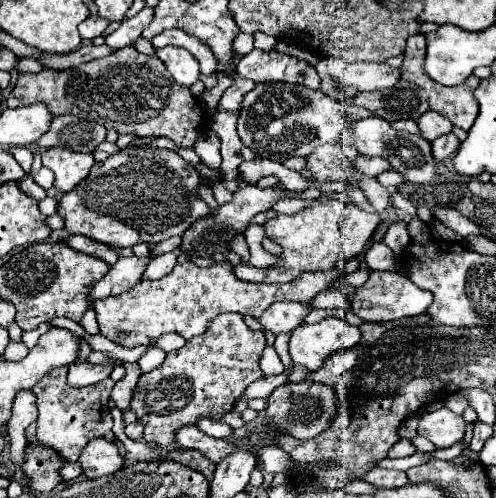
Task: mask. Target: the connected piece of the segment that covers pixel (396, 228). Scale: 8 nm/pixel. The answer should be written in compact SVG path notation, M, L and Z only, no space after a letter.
M393 222L391 226L389 226L389 230L387 230L387 236L383 238L383 242L399 256L401 252L403 252L403 248L411 242L411 238L409 238L409 232L407 232L407 224L405 222Z

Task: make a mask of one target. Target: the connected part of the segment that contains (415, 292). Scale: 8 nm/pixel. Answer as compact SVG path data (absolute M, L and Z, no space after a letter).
M371 272L369 280L363 288L357 288L357 292L349 298L353 312L365 320L365 322L389 322L399 320L405 316L417 316L423 314L429 304L433 302L433 294L429 290L417 288L405 274L401 272Z

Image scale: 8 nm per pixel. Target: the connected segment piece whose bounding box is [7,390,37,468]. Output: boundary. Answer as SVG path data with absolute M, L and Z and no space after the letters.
M23 390L17 394L17 400L13 402L13 416L7 424L7 434L11 438L11 460L17 468L23 464L23 450L27 446L25 430L27 426L37 420L37 402L35 402L33 390Z

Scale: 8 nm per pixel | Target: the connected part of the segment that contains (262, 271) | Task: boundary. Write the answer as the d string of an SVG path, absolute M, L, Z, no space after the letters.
M337 200L317 202L313 208L307 208L295 216L277 216L275 220L265 222L265 236L281 246L279 260L269 268L255 268L249 262L239 262L233 266L233 274L245 282L291 282L303 272L329 270L339 266L339 262L351 260L365 252L365 246L381 222L379 214L369 214L357 208L355 204L341 204Z

